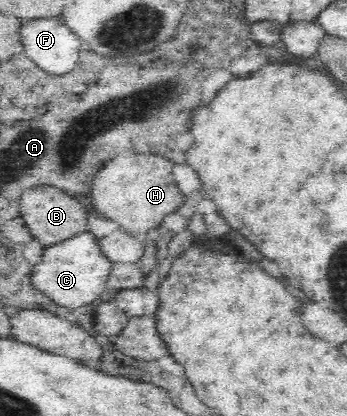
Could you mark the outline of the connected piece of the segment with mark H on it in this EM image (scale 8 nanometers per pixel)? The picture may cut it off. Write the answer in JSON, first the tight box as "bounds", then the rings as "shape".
{"bounds":[93,156,189,237],"shape":[[[115,156],[104,164],[93,180],[93,204],[101,215],[114,220],[131,234],[143,237],[149,230],[158,228],[164,216],[175,212],[189,198],[173,180],[173,162],[163,156]]]}

